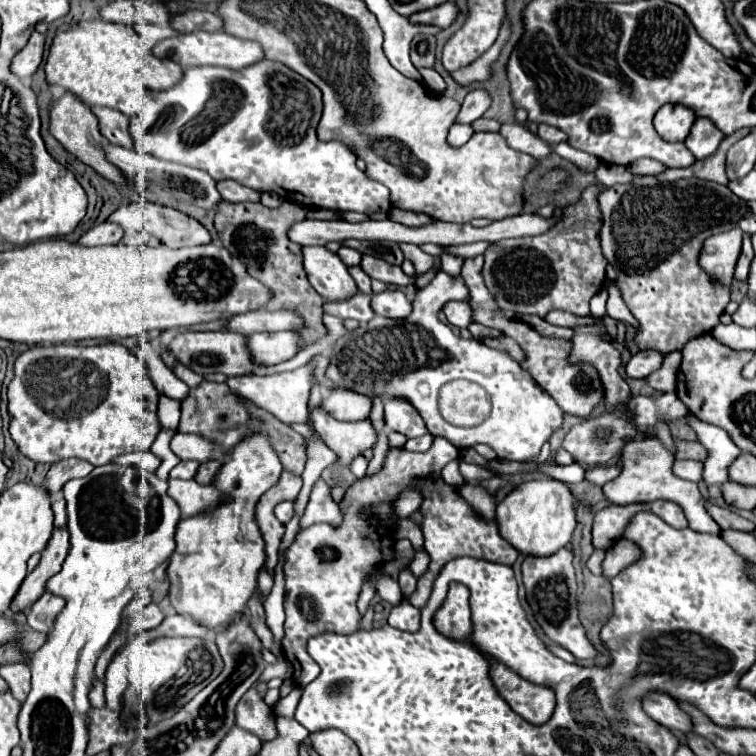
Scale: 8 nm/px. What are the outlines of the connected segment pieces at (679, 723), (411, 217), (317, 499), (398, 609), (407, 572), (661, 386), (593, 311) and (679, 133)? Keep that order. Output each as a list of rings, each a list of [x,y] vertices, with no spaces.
[[[649,693],[645,695],[645,699],[641,699],[643,703],[643,711],[657,723],[661,723],[667,729],[679,729],[683,733],[693,731],[691,719],[685,711],[679,709],[679,705],[669,697],[669,695],[661,695],[661,693]]]
[[[395,207],[389,211],[389,219],[397,221],[397,223],[405,223],[409,227],[417,227],[417,225],[425,225],[425,223],[435,221],[429,215],[421,215],[421,213],[413,213],[413,211],[397,211]]]
[[[319,477],[313,485],[309,505],[305,509],[305,515],[301,517],[301,529],[309,527],[313,523],[329,523],[329,525],[341,525],[341,509],[331,499],[331,487],[323,477]]]
[[[403,599],[399,605],[391,609],[389,625],[403,629],[403,631],[417,631],[419,629],[419,609],[409,605],[407,599]]]
[[[409,567],[403,568],[398,577],[403,596],[409,596],[416,589],[417,579],[413,576]]]
[[[671,351],[665,355],[665,361],[661,365],[661,369],[657,369],[655,373],[651,373],[647,377],[649,385],[657,391],[663,391],[663,393],[669,393],[669,391],[675,391],[675,375],[677,375],[677,369],[681,365],[681,353],[679,351]]]
[[[603,289],[603,291],[599,291],[595,297],[592,297],[590,301],[590,314],[595,317],[605,316],[607,299],[608,293],[605,289]]]
[[[665,105],[655,115],[653,123],[661,139],[667,143],[679,143],[687,139],[691,125],[695,123],[695,113],[683,105]]]

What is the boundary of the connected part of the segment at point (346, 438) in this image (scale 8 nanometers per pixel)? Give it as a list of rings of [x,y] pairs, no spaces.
[[[321,405],[311,409],[311,419],[315,431],[323,437],[325,445],[333,449],[339,455],[339,465],[347,467],[351,459],[365,453],[367,449],[373,449],[375,445],[375,431],[369,421],[357,421],[357,423],[345,423],[333,419]]]

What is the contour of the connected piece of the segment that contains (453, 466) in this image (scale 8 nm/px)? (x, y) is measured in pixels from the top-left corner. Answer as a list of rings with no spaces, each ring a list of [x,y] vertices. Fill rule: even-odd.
[[[459,461],[447,463],[447,465],[443,467],[443,471],[441,471],[441,479],[443,479],[447,485],[453,485],[453,487],[459,489],[459,487],[465,483],[465,479],[463,479],[461,473],[459,473]]]

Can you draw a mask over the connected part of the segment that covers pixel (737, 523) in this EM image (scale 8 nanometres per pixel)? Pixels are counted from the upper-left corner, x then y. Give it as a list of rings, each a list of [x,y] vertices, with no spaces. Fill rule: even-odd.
[[[709,505],[707,511],[709,511],[709,515],[717,521],[717,525],[719,525],[721,529],[739,529],[739,531],[753,531],[753,529],[755,529],[755,523],[751,523],[749,519],[739,517],[737,513],[733,513],[733,511],[727,509],[727,507]]]

